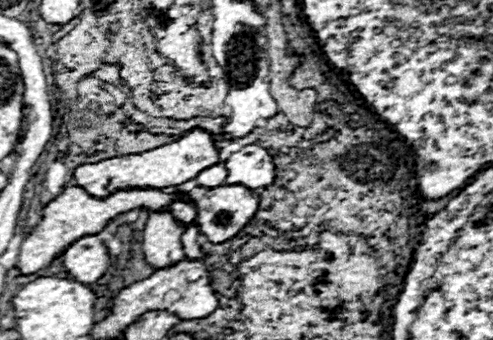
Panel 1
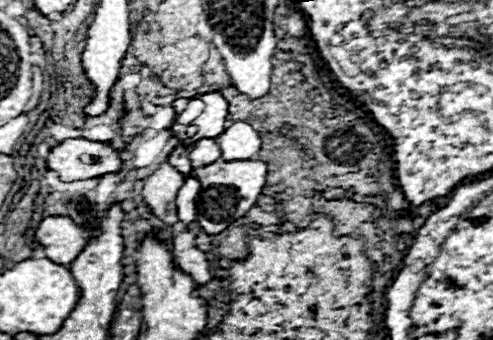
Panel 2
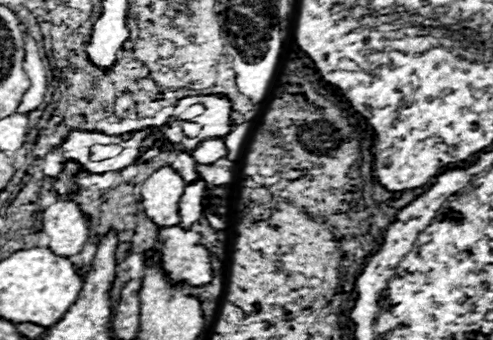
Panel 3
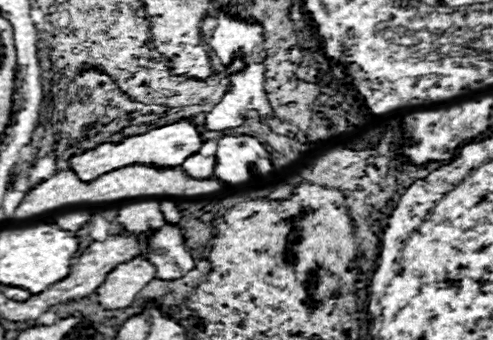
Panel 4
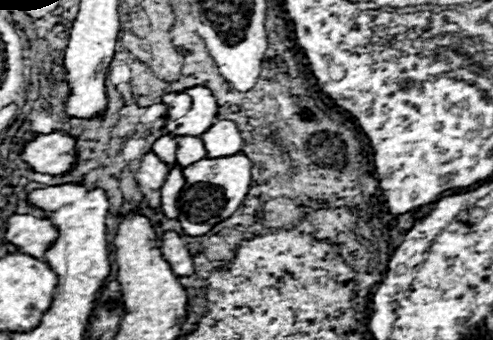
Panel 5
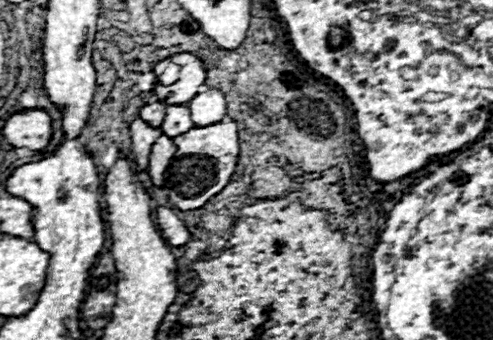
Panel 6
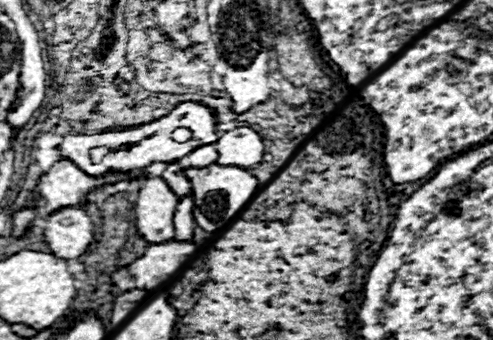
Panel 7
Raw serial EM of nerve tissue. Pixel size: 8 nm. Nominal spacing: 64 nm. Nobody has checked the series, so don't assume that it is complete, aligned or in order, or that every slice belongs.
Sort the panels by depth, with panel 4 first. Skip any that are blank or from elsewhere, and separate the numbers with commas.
4, 1, 7, 3, 2, 5, 6

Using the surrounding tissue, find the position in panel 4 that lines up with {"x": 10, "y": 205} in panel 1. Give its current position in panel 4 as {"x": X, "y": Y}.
{"x": 0, "y": 186}

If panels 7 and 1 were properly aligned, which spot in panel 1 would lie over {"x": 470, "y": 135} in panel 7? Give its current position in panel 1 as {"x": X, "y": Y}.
{"x": 492, "y": 155}

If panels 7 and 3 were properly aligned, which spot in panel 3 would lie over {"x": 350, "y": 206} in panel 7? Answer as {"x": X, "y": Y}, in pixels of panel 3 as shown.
{"x": 339, "y": 207}

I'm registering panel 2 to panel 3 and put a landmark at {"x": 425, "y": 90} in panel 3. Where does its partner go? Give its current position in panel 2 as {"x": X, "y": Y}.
{"x": 450, "y": 98}

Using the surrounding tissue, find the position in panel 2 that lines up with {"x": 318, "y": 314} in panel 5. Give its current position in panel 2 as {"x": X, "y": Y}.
{"x": 336, "y": 310}

